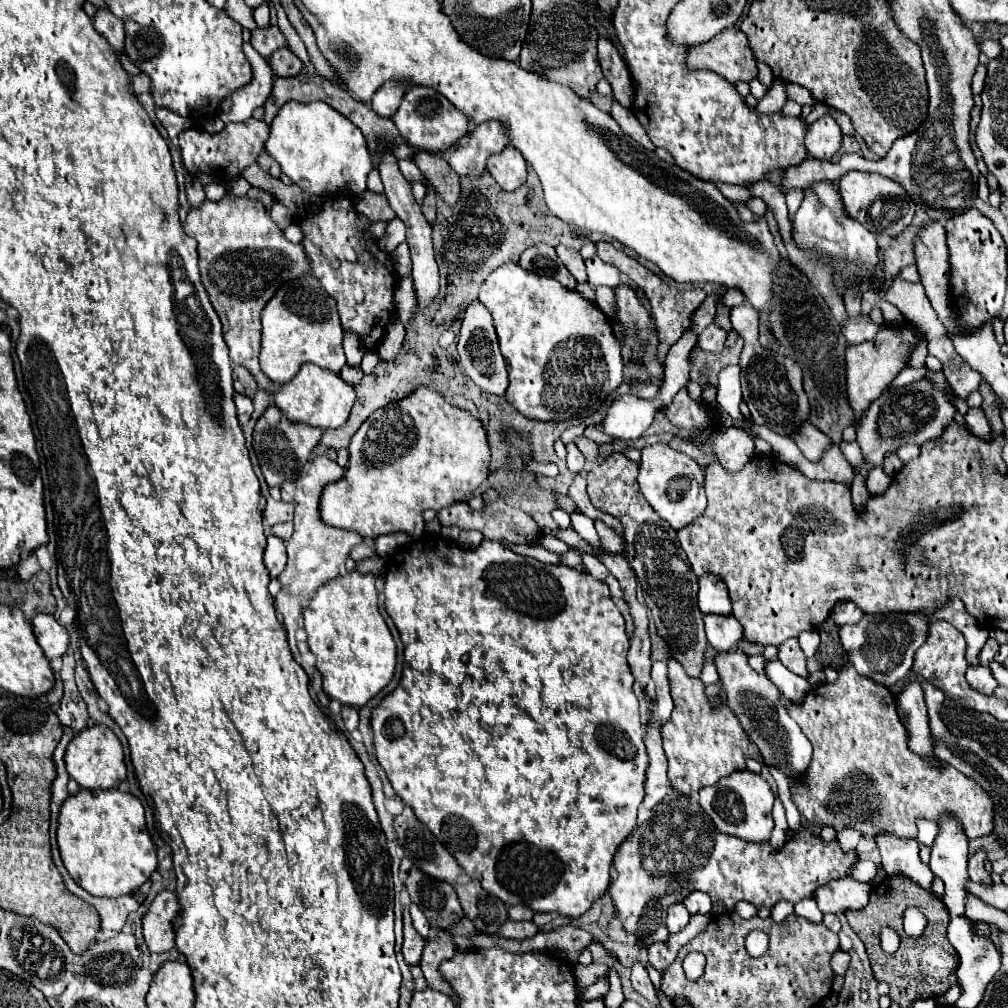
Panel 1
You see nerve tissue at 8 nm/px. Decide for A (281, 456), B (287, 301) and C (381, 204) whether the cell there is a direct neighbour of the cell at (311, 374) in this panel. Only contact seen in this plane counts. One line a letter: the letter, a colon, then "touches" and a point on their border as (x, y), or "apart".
A: touches (295, 421)
B: touches (312, 363)
C: apart

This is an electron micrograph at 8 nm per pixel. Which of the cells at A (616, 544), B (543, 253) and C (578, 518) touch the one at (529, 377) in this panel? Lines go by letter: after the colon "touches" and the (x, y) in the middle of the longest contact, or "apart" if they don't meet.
A: apart
B: touches (545, 276)
C: apart

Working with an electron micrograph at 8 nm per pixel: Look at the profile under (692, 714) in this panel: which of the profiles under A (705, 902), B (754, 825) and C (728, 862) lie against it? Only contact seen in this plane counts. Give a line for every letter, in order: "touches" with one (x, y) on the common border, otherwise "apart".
A: apart
B: touches (720, 778)
C: touches (685, 795)

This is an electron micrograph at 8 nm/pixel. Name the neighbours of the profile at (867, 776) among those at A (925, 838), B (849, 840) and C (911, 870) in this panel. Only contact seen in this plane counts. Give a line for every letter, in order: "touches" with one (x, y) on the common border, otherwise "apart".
A: touches (924, 819)
B: touches (851, 828)
C: touches (893, 834)

